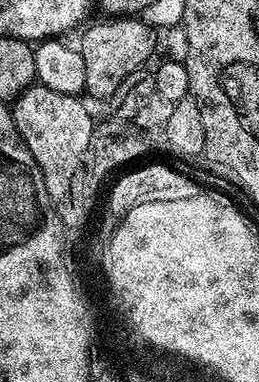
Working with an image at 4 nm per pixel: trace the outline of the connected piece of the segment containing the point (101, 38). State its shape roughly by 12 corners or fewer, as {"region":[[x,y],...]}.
{"region":[[140,18],[79,33],[84,92],[106,102],[154,56]]}

